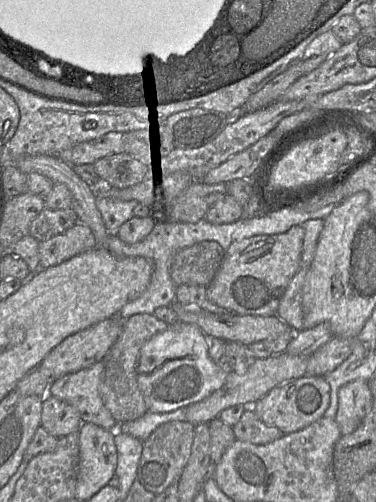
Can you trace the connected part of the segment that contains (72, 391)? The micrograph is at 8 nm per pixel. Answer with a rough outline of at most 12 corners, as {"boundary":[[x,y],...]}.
{"boundary":[[104,362],[52,380],[83,422],[116,430],[100,392]]}

